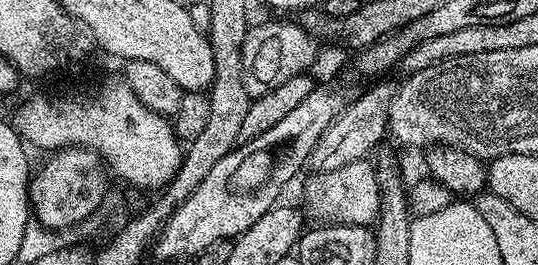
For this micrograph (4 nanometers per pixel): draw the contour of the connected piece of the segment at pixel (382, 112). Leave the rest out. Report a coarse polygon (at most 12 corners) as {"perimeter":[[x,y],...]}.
{"perimeter":[[395,83],[353,99],[314,146],[316,172],[371,157]]}

